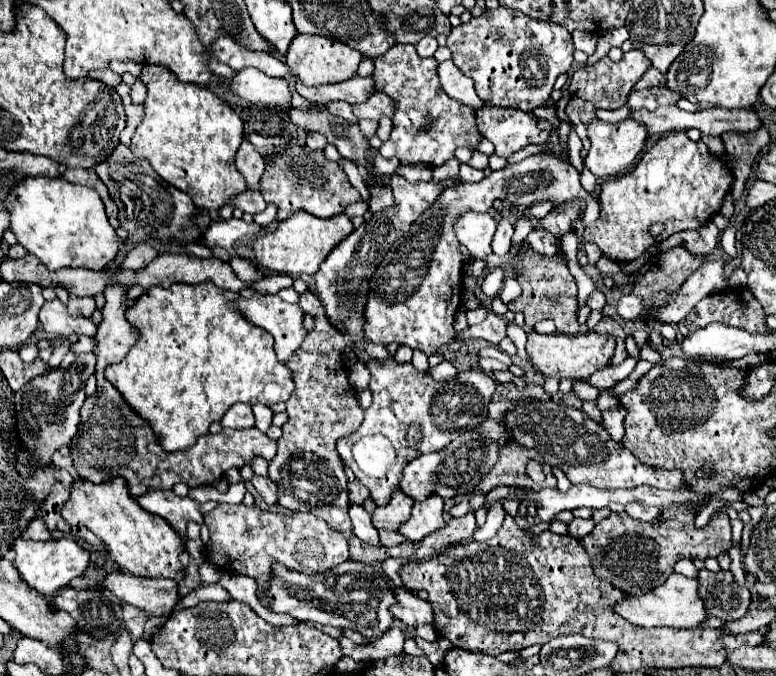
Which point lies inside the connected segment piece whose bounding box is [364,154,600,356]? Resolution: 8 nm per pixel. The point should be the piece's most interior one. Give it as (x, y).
(414, 294)

